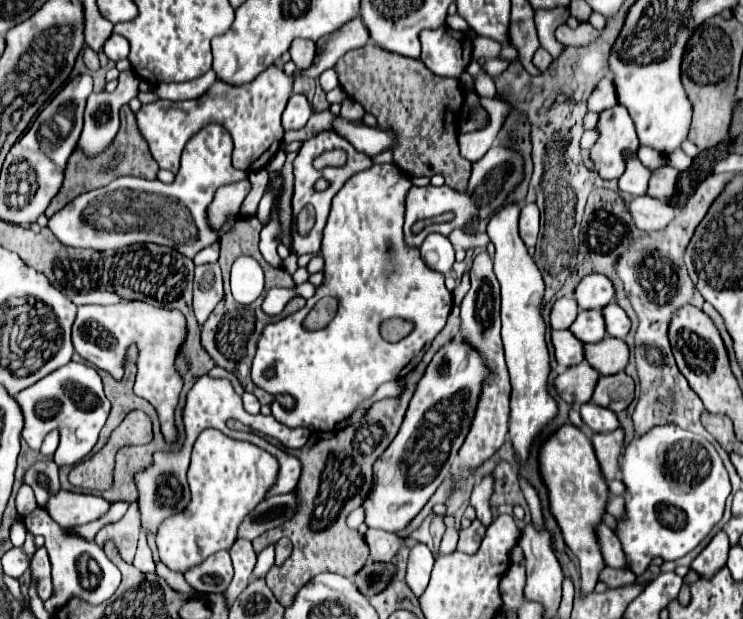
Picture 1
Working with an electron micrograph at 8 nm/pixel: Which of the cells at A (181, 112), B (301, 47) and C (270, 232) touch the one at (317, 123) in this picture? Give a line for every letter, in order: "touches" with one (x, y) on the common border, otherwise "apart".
A: touches (282, 139)
B: apart
C: apart

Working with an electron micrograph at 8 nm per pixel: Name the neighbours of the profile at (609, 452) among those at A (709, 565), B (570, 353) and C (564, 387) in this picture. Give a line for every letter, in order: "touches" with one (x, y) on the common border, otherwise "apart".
A: apart
B: apart
C: apart

